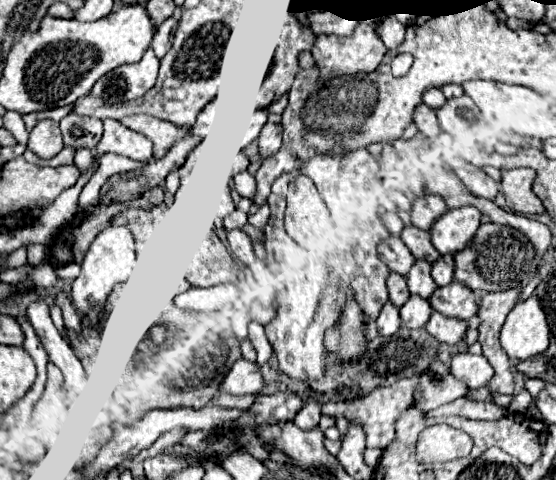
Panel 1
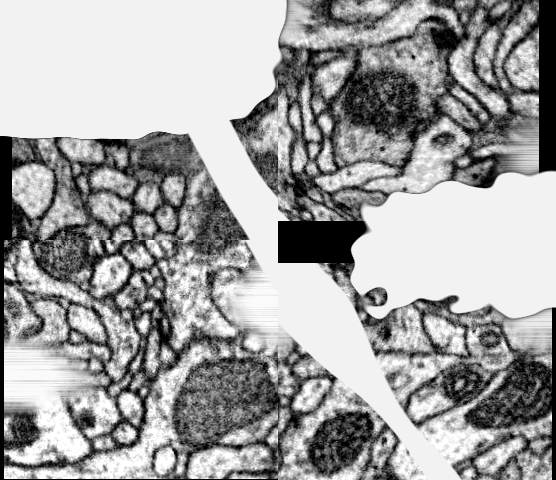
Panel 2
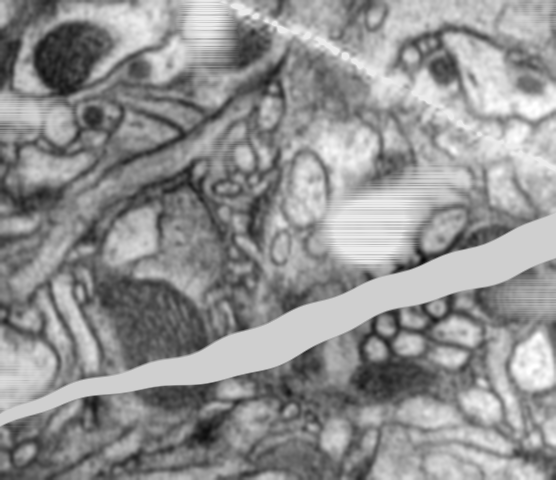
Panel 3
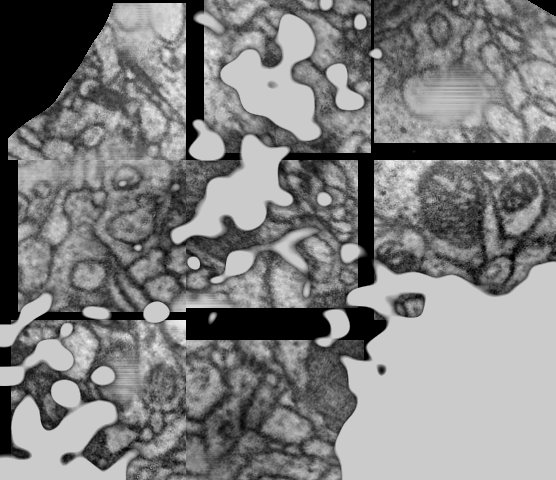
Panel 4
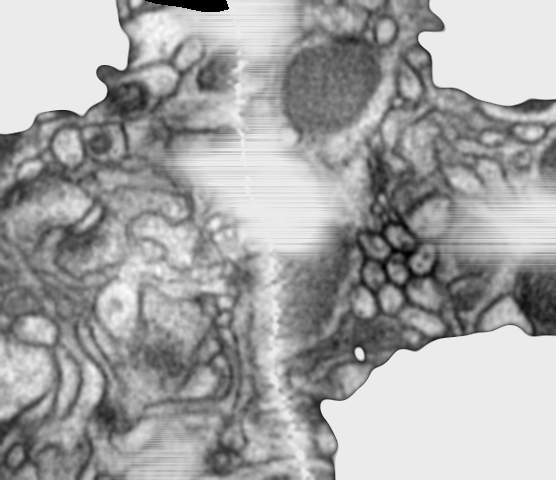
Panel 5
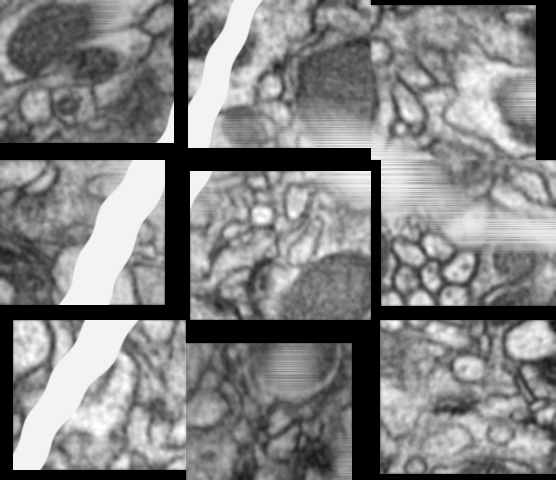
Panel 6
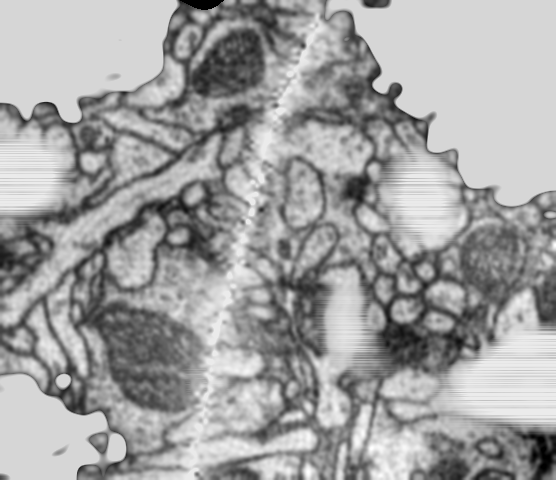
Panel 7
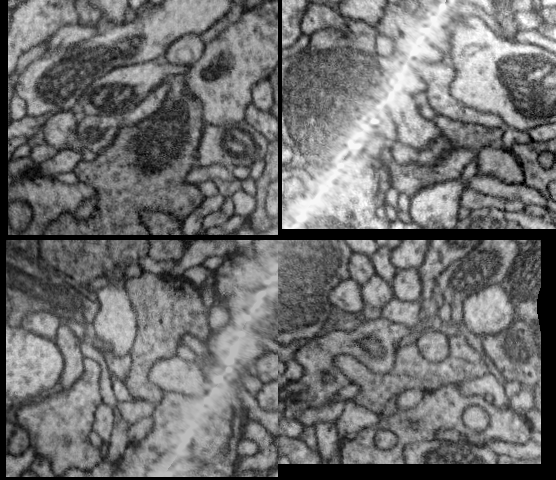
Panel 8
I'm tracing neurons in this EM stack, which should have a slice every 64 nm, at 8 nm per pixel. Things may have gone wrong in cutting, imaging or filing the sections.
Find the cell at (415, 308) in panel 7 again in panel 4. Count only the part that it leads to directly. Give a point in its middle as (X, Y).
(181, 259)

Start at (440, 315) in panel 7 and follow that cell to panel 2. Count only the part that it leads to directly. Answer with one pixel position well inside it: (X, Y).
(104, 177)

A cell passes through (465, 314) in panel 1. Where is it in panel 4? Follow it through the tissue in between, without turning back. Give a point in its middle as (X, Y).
(162, 289)

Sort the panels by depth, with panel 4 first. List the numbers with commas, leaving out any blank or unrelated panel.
4, 8, 6, 5, 2, 1, 3, 7

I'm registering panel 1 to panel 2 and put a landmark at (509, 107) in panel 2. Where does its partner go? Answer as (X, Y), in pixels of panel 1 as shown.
(34, 328)

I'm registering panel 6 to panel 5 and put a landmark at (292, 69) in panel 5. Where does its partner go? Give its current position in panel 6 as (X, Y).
(306, 73)

